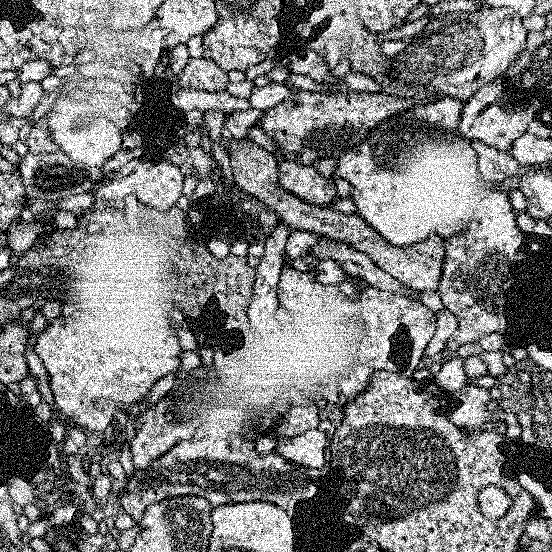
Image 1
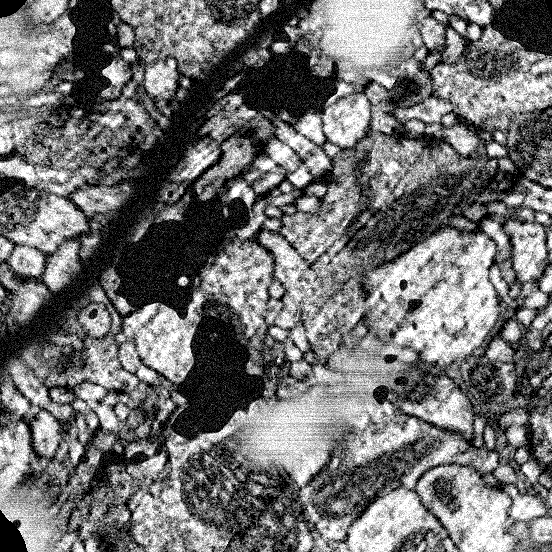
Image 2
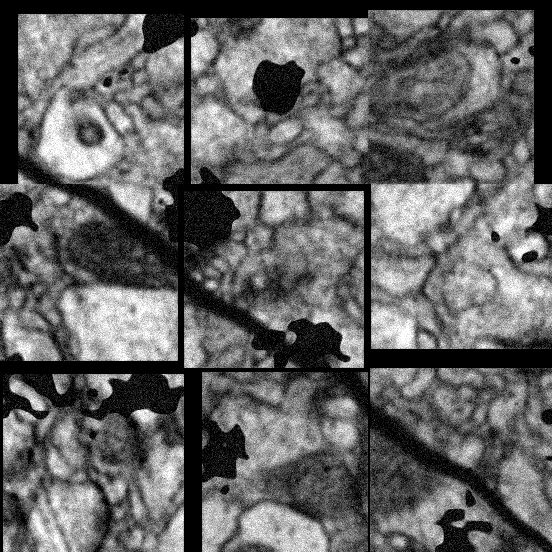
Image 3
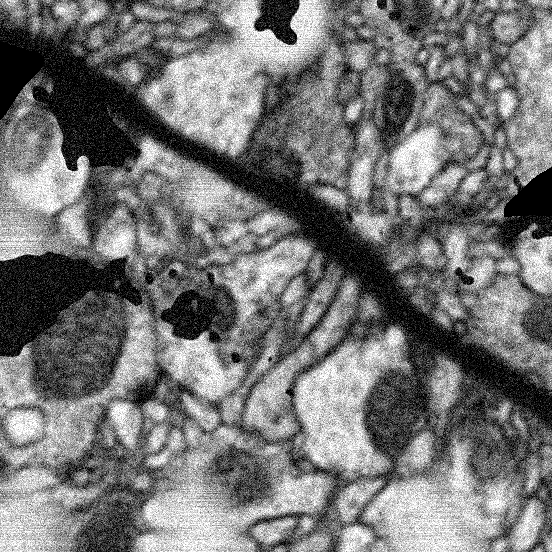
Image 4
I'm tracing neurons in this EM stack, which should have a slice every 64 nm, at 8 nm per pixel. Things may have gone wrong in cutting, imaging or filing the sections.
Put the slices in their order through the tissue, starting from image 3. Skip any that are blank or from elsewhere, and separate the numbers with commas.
3, 2, 1, 4

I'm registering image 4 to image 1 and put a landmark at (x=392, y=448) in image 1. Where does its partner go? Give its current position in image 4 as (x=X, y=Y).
(x=101, y=333)

